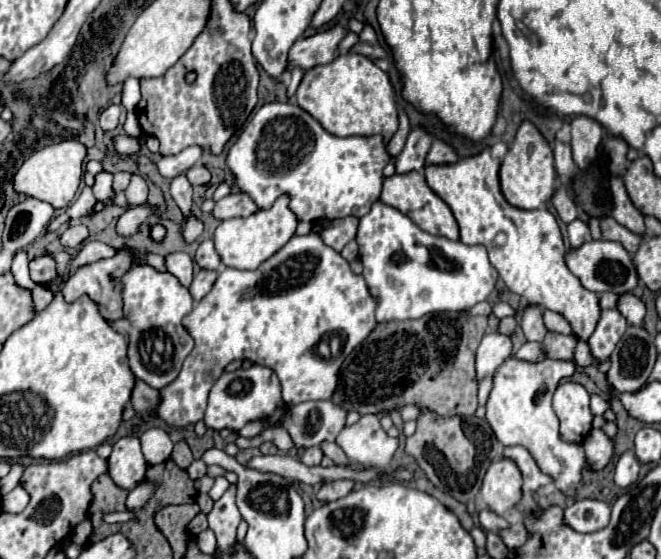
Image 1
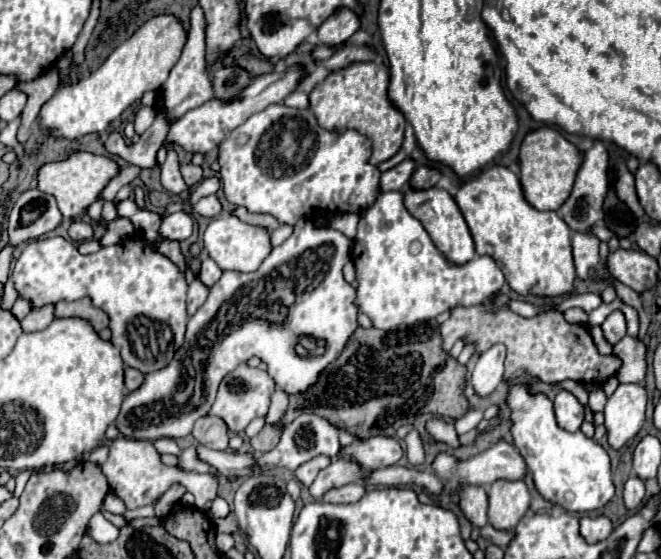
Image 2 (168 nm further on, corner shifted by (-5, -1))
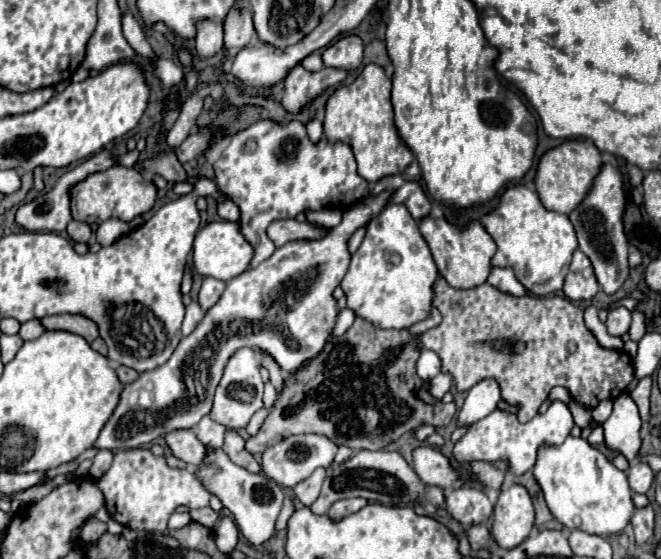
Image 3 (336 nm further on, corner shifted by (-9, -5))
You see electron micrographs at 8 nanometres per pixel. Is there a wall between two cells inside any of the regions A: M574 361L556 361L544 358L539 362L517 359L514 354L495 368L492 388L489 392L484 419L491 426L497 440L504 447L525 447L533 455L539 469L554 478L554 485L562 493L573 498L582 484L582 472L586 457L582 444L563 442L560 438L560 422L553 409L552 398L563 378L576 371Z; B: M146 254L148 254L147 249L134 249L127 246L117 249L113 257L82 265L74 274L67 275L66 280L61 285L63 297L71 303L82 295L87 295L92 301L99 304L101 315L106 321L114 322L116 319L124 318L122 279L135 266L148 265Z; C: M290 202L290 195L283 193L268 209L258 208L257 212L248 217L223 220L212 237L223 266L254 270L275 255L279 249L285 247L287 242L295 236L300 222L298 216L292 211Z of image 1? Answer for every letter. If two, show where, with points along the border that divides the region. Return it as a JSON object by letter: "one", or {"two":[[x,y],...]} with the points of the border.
{"A":"one","B":"one","C":"one"}

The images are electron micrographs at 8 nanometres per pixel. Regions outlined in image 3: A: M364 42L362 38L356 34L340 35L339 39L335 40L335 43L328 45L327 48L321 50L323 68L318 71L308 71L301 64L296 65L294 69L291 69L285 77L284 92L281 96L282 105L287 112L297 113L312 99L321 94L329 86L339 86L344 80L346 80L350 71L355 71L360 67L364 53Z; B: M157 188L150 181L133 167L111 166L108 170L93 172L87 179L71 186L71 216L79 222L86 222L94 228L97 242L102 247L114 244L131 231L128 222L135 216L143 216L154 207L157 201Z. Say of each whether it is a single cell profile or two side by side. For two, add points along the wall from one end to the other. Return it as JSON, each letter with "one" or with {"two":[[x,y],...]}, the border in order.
{"A":{"two":[[323,67],[343,67],[349,71]]},"B":{"two":[[127,223],[123,219],[113,216],[94,226]]}}

